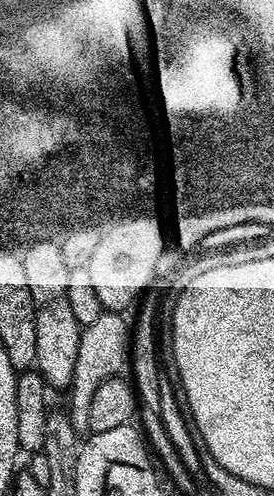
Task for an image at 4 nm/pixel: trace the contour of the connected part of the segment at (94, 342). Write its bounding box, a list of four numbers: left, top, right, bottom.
[68,311,132,435]

